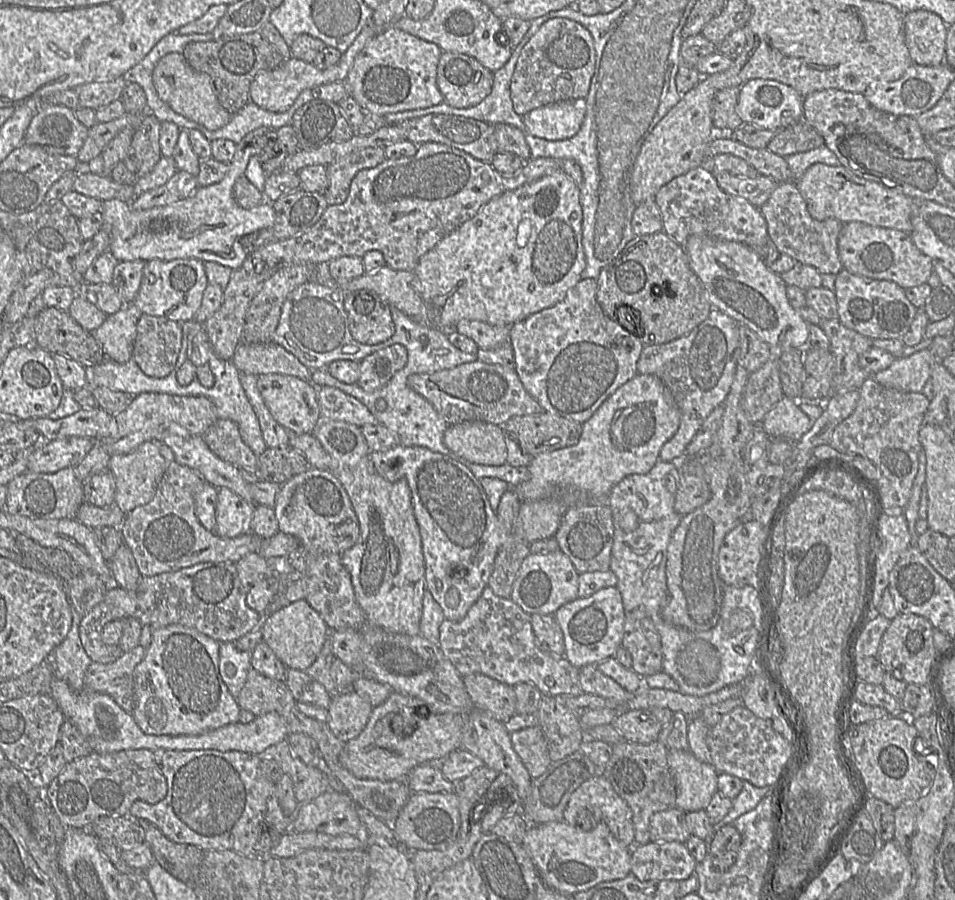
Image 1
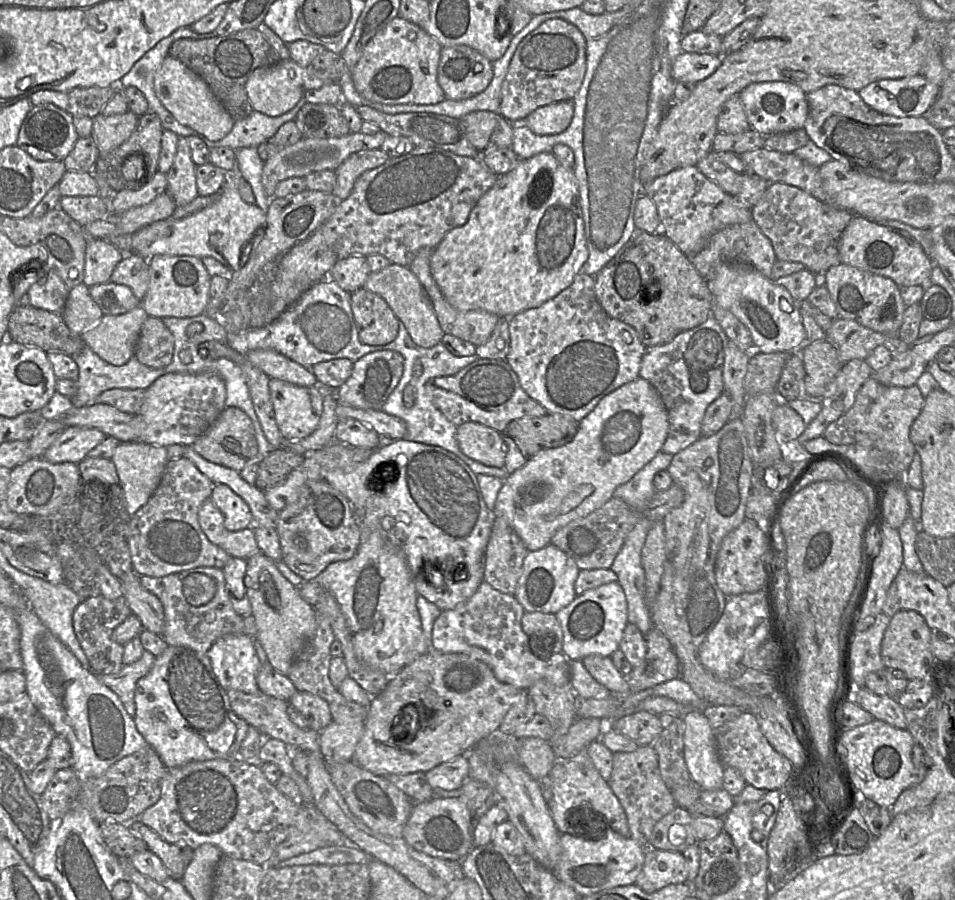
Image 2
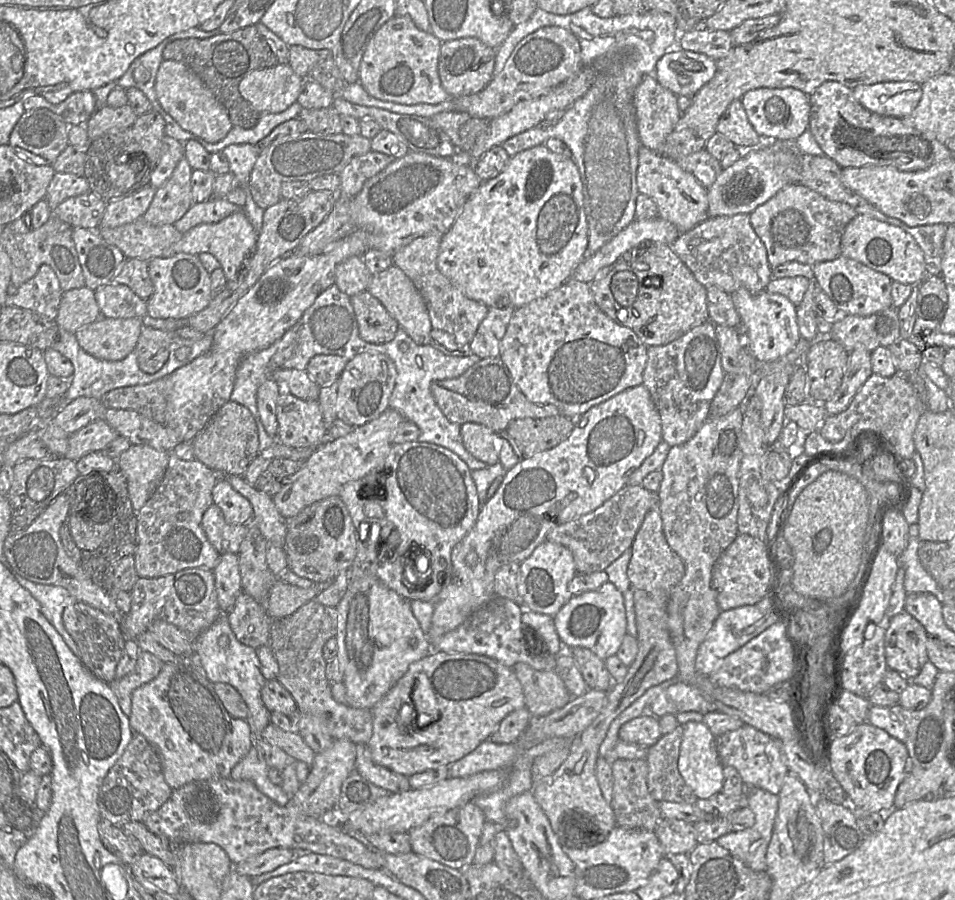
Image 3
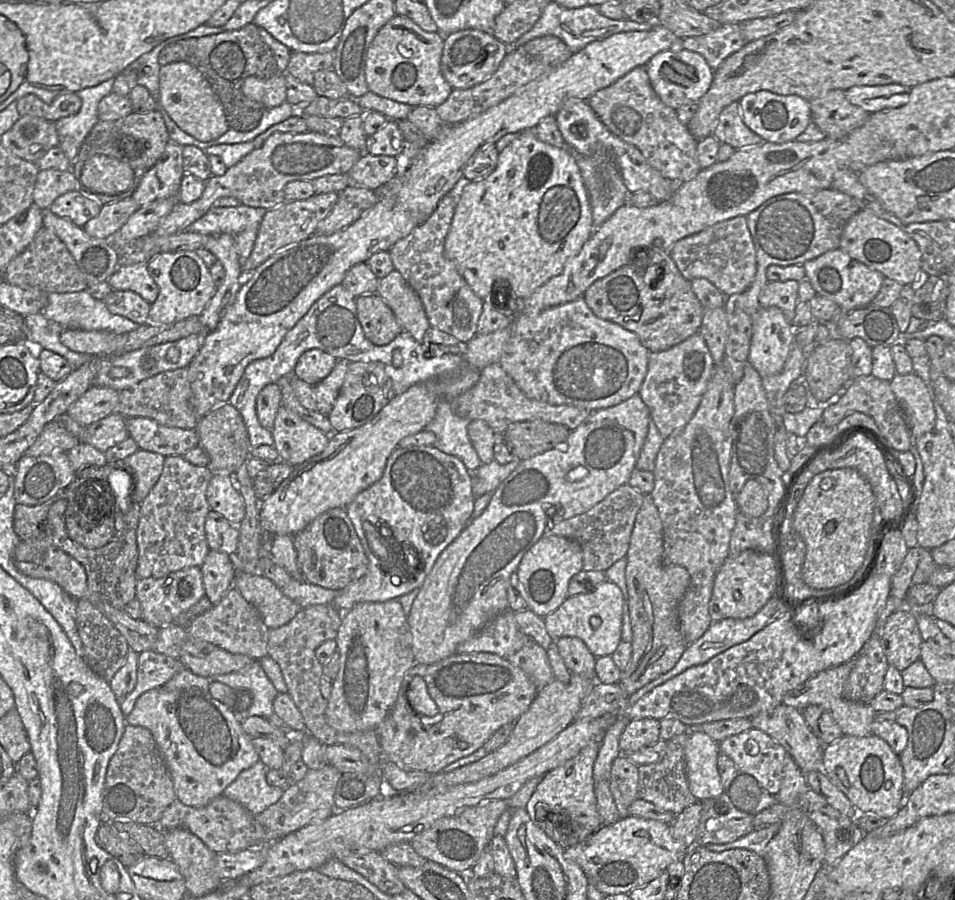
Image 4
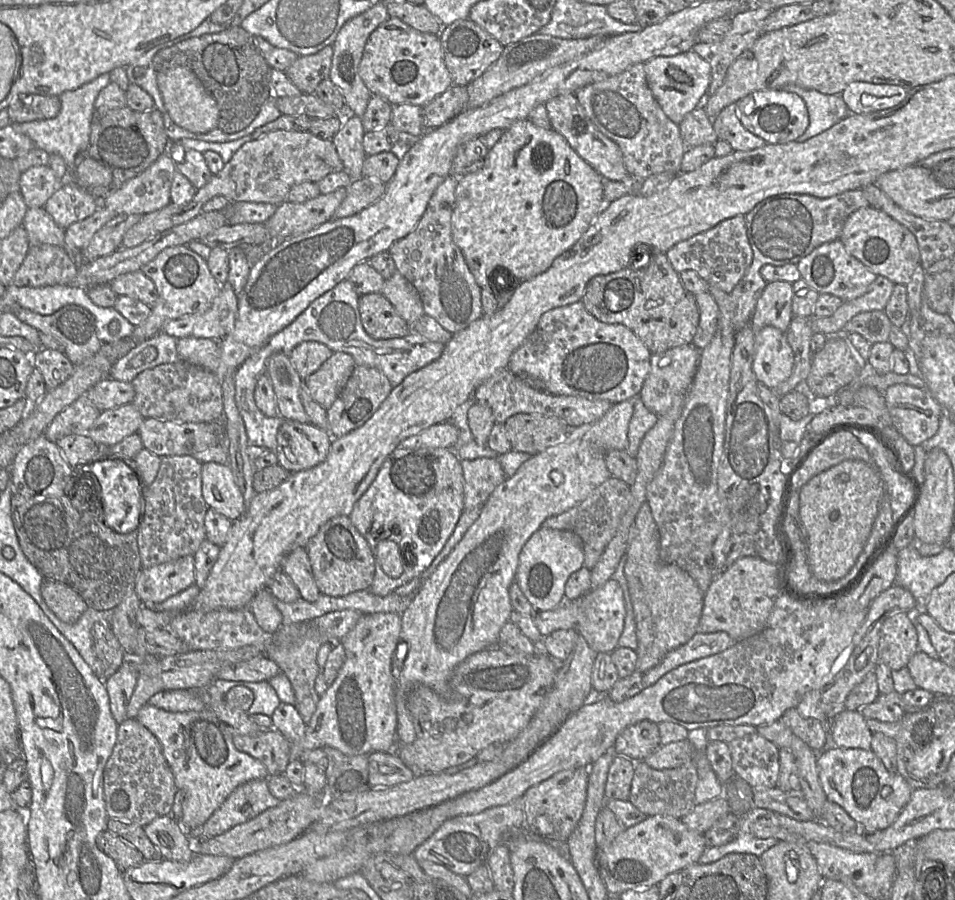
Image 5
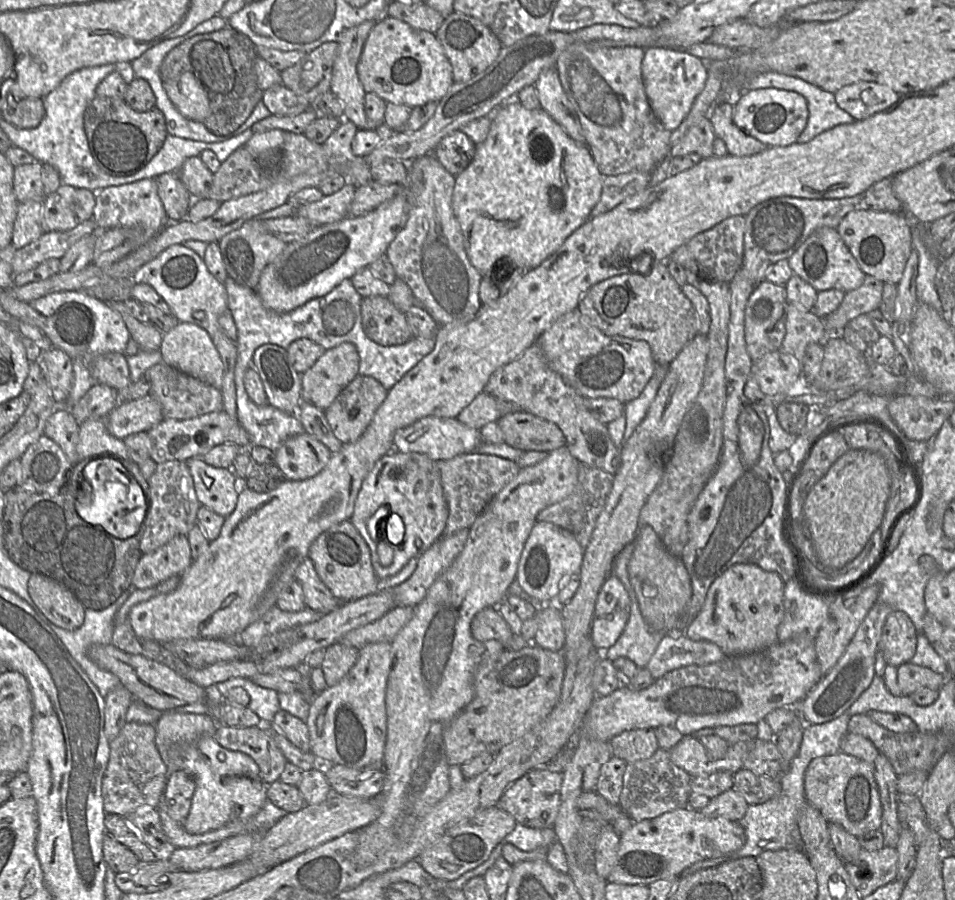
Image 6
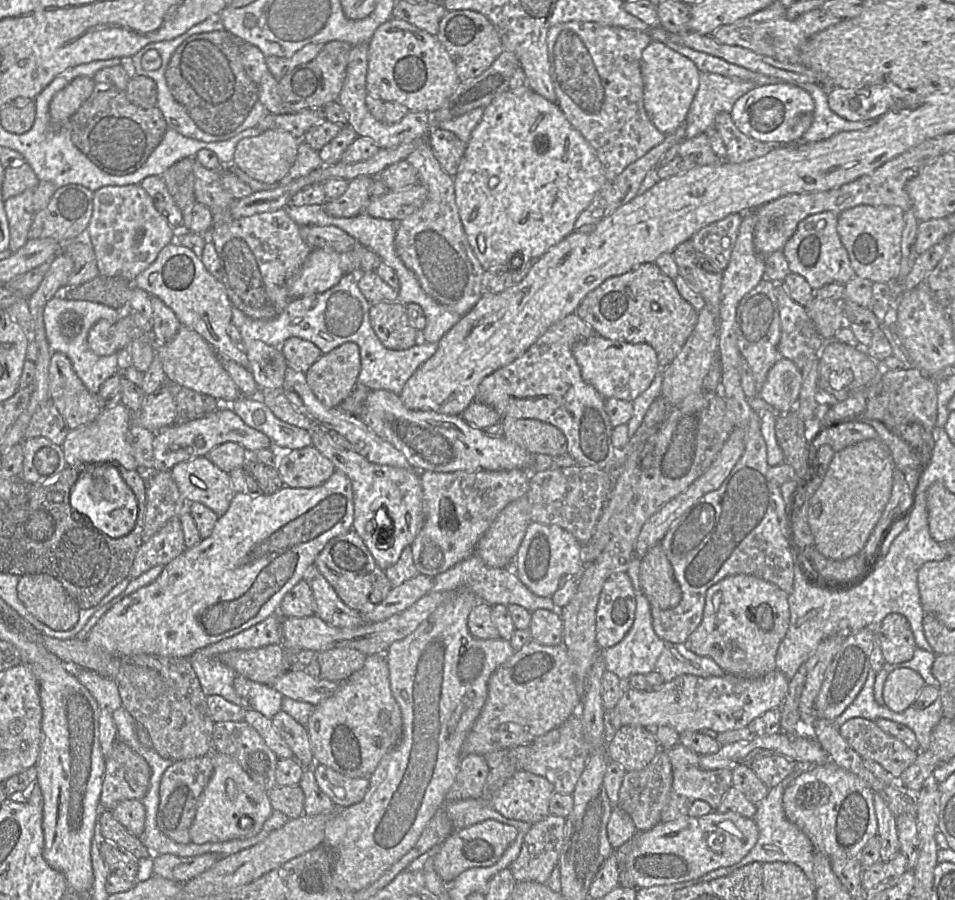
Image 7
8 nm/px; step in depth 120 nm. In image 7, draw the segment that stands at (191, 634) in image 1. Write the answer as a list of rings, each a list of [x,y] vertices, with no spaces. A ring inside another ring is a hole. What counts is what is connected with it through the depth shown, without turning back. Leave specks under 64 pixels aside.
[[[213,750],[210,755],[214,771],[200,797],[195,818],[189,830],[191,842],[219,843],[257,835],[273,811],[268,792],[252,780],[230,756]]]

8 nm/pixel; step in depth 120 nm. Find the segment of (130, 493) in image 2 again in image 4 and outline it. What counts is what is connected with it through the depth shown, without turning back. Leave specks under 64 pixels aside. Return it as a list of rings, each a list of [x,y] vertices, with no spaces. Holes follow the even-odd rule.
[[[138,449],[125,459],[134,470],[131,491],[135,501],[141,503],[146,498],[163,471],[164,461],[163,455],[142,449]]]

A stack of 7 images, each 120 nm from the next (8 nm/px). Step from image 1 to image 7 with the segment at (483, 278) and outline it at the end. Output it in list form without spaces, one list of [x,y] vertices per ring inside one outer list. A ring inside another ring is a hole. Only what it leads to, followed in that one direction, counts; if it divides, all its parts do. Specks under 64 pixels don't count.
[[[532,89],[507,90],[484,108],[453,178],[463,229],[485,271],[505,265],[514,256],[528,256],[533,260],[543,256],[574,231],[578,216],[607,181],[595,150],[573,128],[558,104]]]

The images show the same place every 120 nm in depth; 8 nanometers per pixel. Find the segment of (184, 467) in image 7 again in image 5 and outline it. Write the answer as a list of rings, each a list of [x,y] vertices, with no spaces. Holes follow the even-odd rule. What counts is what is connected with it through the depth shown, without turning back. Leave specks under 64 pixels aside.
[[[202,464],[202,497],[208,508],[232,522],[245,512],[242,494],[228,464]]]

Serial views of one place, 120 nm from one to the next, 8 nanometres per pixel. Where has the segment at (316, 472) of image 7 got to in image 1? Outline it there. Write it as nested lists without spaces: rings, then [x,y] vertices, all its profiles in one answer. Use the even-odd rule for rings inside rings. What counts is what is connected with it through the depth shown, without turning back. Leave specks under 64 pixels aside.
[[[264,374],[257,376],[257,387],[275,420],[288,432],[305,434],[314,432],[322,420],[317,387],[310,381],[284,374]]]

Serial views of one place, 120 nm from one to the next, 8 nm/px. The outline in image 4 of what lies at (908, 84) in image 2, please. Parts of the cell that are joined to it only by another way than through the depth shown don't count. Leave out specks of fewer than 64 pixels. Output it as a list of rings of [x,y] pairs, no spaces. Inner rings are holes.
[[[890,83],[877,86],[853,86],[844,91],[847,99],[869,114],[905,105],[911,95],[909,86]]]

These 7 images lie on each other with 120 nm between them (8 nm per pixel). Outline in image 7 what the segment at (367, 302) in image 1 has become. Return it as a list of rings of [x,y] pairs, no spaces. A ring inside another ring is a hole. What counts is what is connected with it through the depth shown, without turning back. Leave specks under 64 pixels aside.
[[[381,301],[370,307],[371,326],[384,345],[392,350],[406,350],[420,340],[420,333],[413,327],[406,305],[401,301]]]

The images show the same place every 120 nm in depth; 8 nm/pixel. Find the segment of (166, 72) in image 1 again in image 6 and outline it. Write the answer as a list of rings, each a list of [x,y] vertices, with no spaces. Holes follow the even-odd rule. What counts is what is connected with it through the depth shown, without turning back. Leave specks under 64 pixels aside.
[[[185,72],[174,82],[163,82],[163,87],[176,109],[187,119],[203,122],[209,114],[209,100],[194,76]]]

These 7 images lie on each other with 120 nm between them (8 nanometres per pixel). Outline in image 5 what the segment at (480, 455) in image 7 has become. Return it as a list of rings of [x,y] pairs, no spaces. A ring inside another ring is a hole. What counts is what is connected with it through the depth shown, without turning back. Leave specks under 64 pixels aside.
[[[450,422],[433,425],[399,444],[401,449],[444,448],[452,449],[458,441],[458,429]]]

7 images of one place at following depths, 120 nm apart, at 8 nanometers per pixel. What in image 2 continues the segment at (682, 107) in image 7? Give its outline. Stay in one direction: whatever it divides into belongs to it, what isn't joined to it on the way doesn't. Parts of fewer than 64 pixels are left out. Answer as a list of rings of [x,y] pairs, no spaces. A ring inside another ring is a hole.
[[[683,52],[673,62],[671,75],[676,82],[698,82],[712,75],[721,65],[722,55]]]

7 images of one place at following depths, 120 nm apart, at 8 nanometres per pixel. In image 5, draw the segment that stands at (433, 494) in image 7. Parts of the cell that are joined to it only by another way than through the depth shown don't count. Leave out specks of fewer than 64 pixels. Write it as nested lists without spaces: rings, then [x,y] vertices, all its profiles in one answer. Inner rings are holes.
[[[495,458],[461,460],[464,478],[464,511],[481,509],[506,475]]]

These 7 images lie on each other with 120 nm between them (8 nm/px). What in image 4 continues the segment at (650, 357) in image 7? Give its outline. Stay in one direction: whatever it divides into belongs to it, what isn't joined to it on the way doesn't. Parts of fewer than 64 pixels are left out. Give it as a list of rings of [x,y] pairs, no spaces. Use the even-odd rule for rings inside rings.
[[[581,297],[572,302],[544,309],[538,314],[518,313],[511,325],[511,336],[503,349],[499,364],[528,398],[549,404],[572,405],[592,412],[615,406],[639,392],[647,373],[649,353],[634,332],[624,329],[616,323],[597,317],[587,306],[583,297]]]

